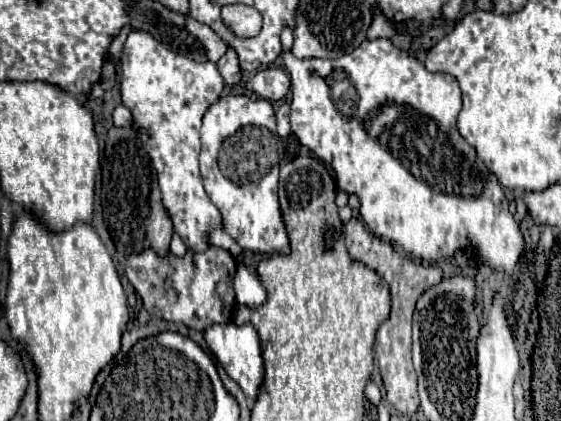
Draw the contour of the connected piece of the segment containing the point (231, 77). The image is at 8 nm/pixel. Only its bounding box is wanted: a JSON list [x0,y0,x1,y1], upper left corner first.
[218,49,242,85]

